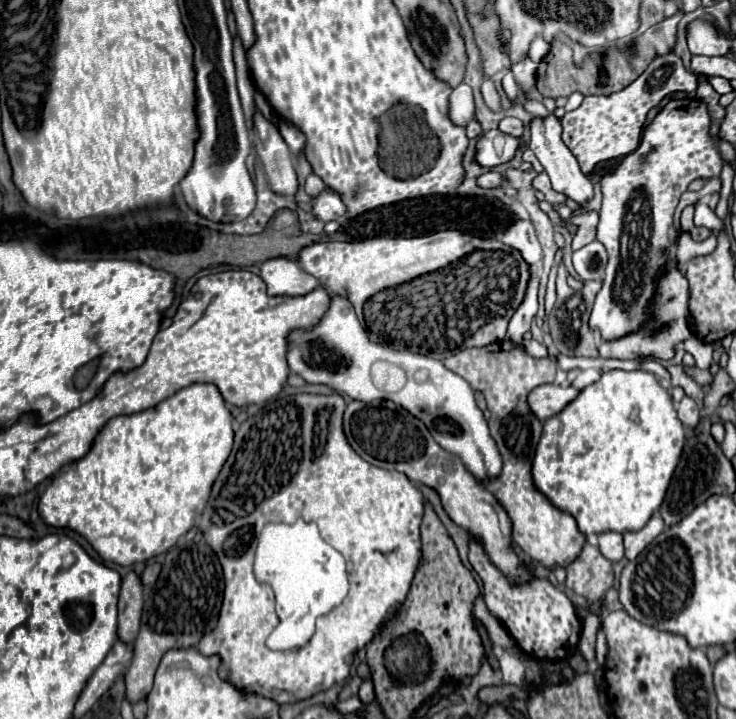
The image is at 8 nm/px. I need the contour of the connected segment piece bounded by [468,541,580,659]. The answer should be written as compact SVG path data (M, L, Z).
M470 541L468 557L484 583L482 595L488 605L488 611L496 619L500 619L500 623L508 629L508 633L514 637L514 641L524 653L536 659L564 659L564 647L576 647L580 637L580 619L566 593L550 585L546 579L538 579L536 575L532 575L532 579L524 585L512 585L500 573L500 569L492 565L482 545L476 541Z

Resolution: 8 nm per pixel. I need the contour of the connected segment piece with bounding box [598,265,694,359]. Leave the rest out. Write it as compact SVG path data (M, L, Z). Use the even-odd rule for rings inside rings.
M672 265L668 267L668 275L660 277L658 291L654 297L654 315L648 321L644 329L638 333L630 333L628 337L622 337L620 341L608 341L598 347L598 355L604 359L672 359L674 357L674 343L686 341L694 337L692 329L692 317L688 313L688 281L686 277Z

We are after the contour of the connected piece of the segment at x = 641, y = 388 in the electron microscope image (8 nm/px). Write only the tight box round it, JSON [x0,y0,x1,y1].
[532,371,684,535]

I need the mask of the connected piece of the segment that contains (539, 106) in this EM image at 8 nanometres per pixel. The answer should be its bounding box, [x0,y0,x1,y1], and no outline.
[523,98,549,118]

